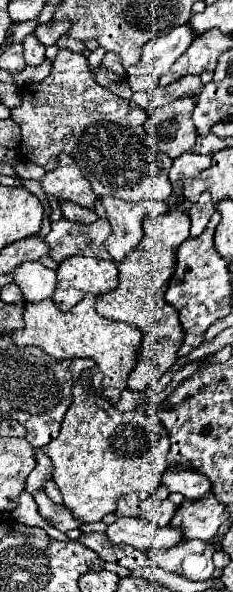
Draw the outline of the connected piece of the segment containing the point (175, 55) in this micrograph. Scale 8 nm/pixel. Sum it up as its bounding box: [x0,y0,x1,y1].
[128,26,194,76]

